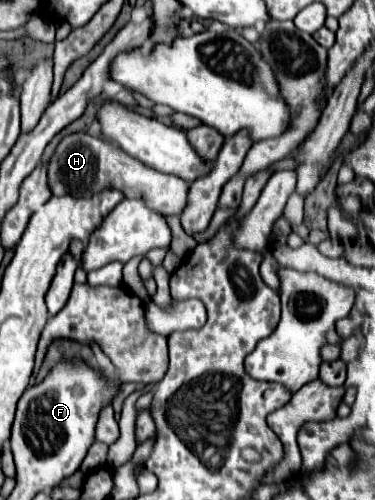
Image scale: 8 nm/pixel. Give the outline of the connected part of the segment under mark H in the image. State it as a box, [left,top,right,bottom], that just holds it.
[48,133,188,215]

